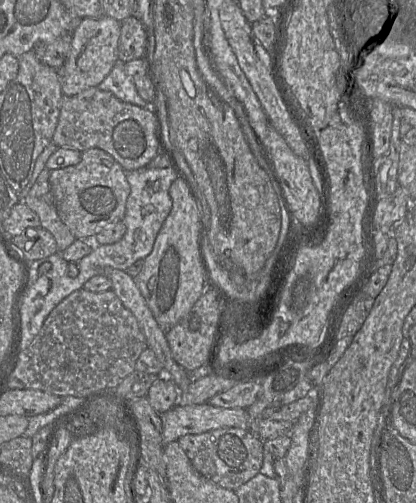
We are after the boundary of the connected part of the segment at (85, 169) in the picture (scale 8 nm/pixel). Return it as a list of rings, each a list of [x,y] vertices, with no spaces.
[[[100,148],[81,152],[78,164],[51,170],[49,185],[61,221],[75,239],[93,239],[108,226],[122,222],[130,185],[121,165]]]

